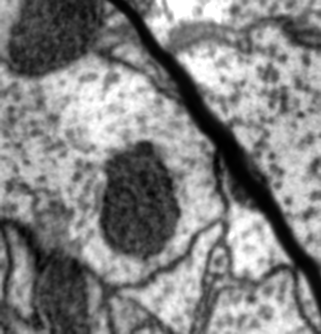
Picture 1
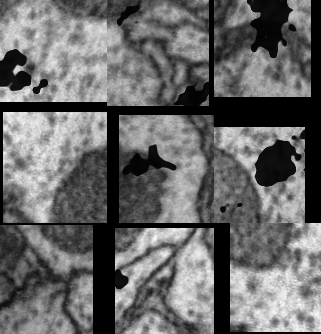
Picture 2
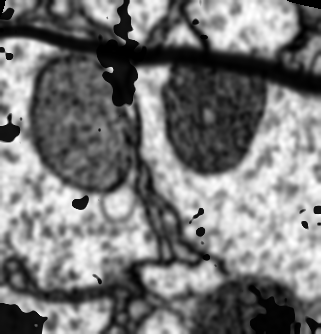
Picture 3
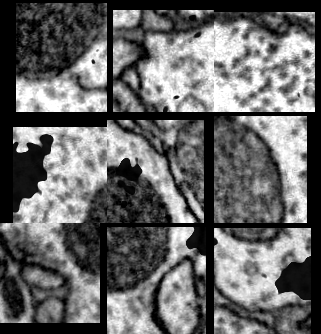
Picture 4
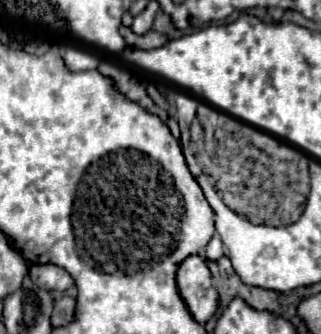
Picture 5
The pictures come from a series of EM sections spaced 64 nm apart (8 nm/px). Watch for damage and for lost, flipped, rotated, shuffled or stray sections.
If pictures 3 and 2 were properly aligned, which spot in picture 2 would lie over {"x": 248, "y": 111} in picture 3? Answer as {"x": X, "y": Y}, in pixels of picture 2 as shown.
{"x": 69, "y": 188}

